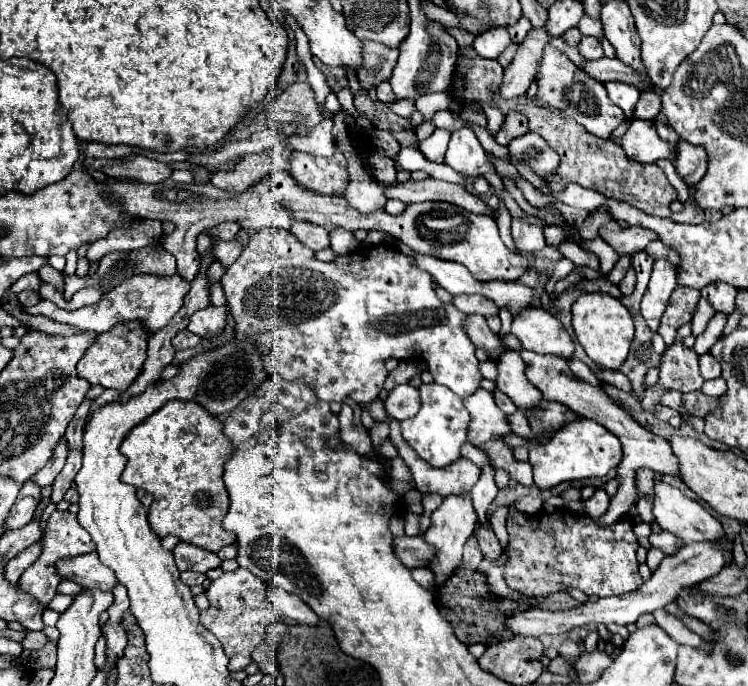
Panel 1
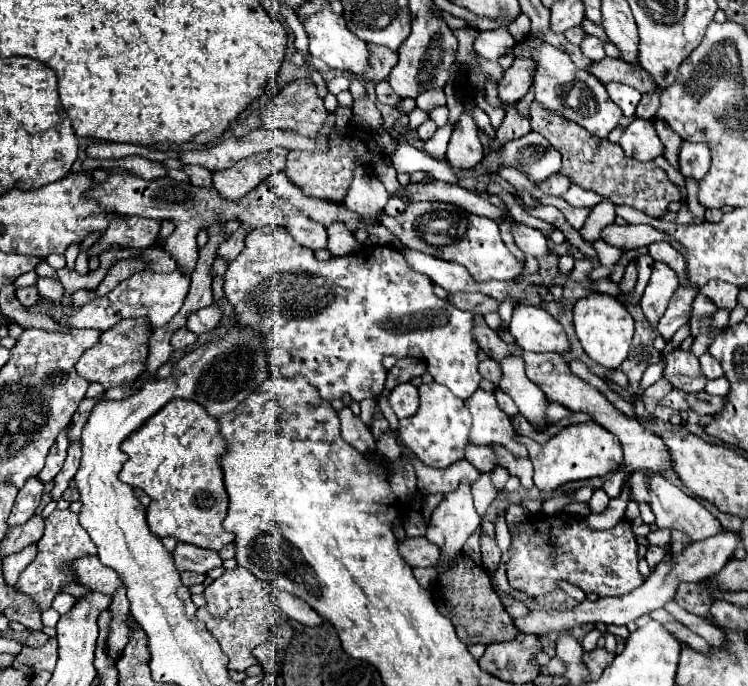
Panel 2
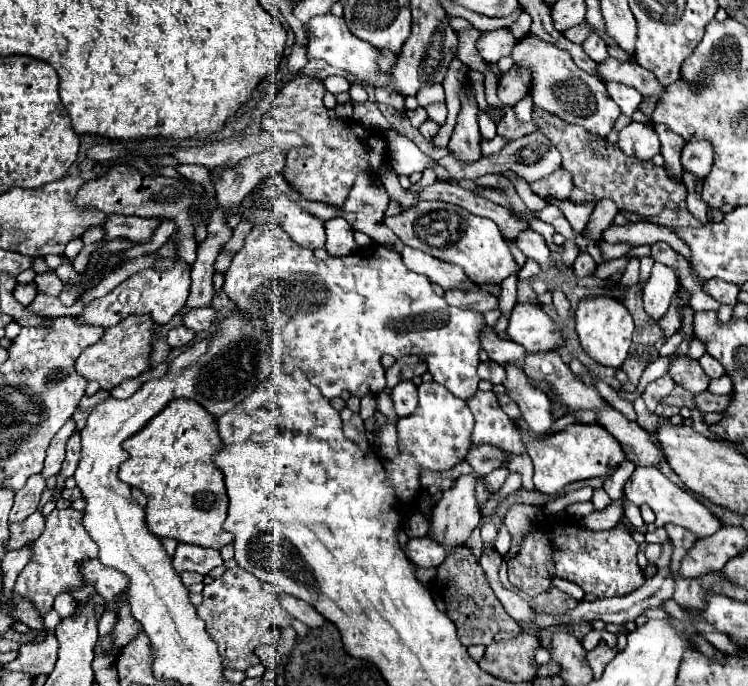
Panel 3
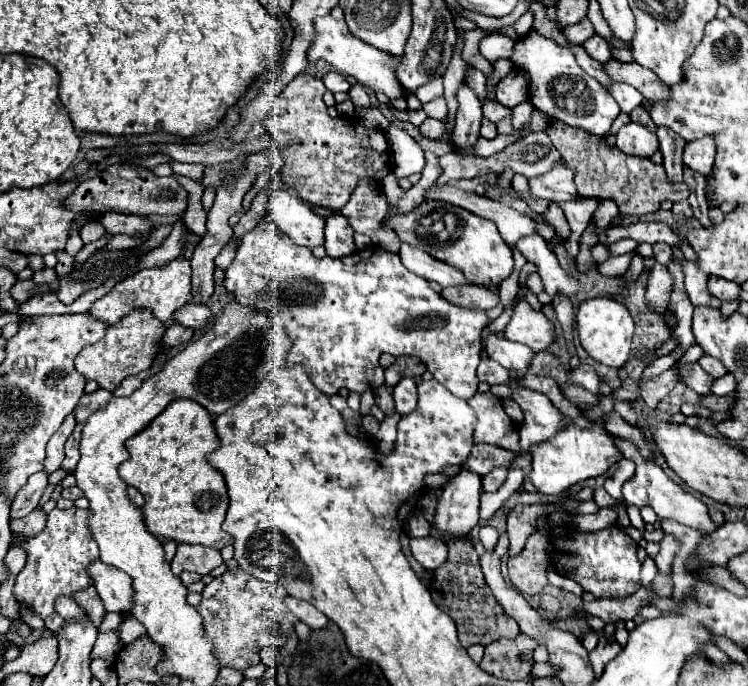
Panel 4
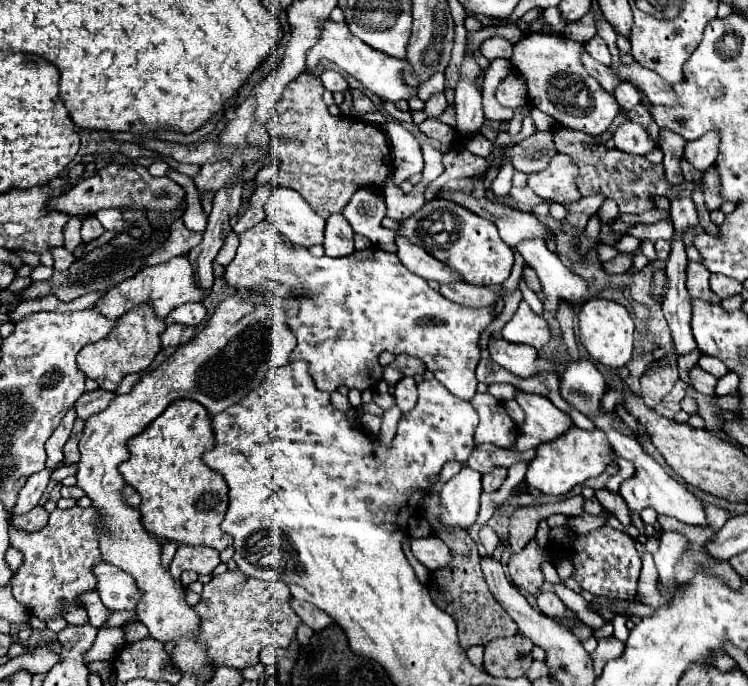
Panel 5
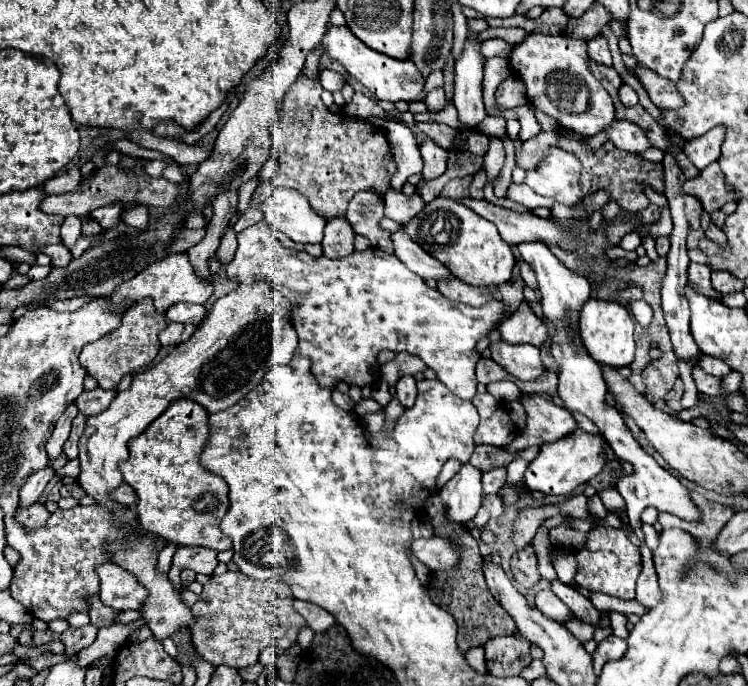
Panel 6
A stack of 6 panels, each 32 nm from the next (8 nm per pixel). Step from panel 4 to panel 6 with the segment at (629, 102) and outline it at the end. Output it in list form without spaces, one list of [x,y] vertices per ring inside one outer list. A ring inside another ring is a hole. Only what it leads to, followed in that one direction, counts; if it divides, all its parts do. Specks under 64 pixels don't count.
[[[622,84],[620,86],[620,100],[624,106],[634,106],[634,104],[638,104],[638,94],[630,86]]]

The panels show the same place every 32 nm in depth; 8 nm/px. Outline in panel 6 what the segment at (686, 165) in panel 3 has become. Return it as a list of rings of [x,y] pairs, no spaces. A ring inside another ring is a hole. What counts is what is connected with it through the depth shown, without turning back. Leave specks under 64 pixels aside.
[[[716,126],[712,130],[708,130],[704,136],[686,142],[684,152],[688,154],[688,158],[692,160],[692,164],[698,170],[704,170],[710,162],[714,162],[714,160],[720,158],[720,148],[722,148],[724,132],[726,130],[722,126]]]

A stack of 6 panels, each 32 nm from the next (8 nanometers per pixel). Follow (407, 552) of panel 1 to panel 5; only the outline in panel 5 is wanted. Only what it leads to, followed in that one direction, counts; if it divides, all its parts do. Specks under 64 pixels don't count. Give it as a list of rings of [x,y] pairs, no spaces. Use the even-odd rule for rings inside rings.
[[[436,536],[412,540],[412,554],[414,554],[428,570],[446,568],[446,566],[450,566],[450,562],[452,562],[452,550],[444,544],[444,540],[436,538]]]

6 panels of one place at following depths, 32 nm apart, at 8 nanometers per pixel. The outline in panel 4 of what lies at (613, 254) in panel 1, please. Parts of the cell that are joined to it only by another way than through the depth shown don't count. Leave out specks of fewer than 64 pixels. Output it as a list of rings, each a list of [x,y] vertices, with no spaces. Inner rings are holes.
[[[620,240],[614,244],[608,244],[608,248],[612,250],[612,254],[626,254],[626,252],[634,252],[638,248],[636,240]]]

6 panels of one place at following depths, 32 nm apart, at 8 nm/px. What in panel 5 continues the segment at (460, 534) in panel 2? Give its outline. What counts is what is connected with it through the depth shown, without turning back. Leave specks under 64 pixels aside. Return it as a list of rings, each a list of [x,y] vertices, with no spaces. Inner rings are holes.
[[[468,464],[462,466],[458,476],[448,480],[440,492],[440,520],[448,528],[470,528],[476,520],[480,508],[480,472],[472,470]]]

